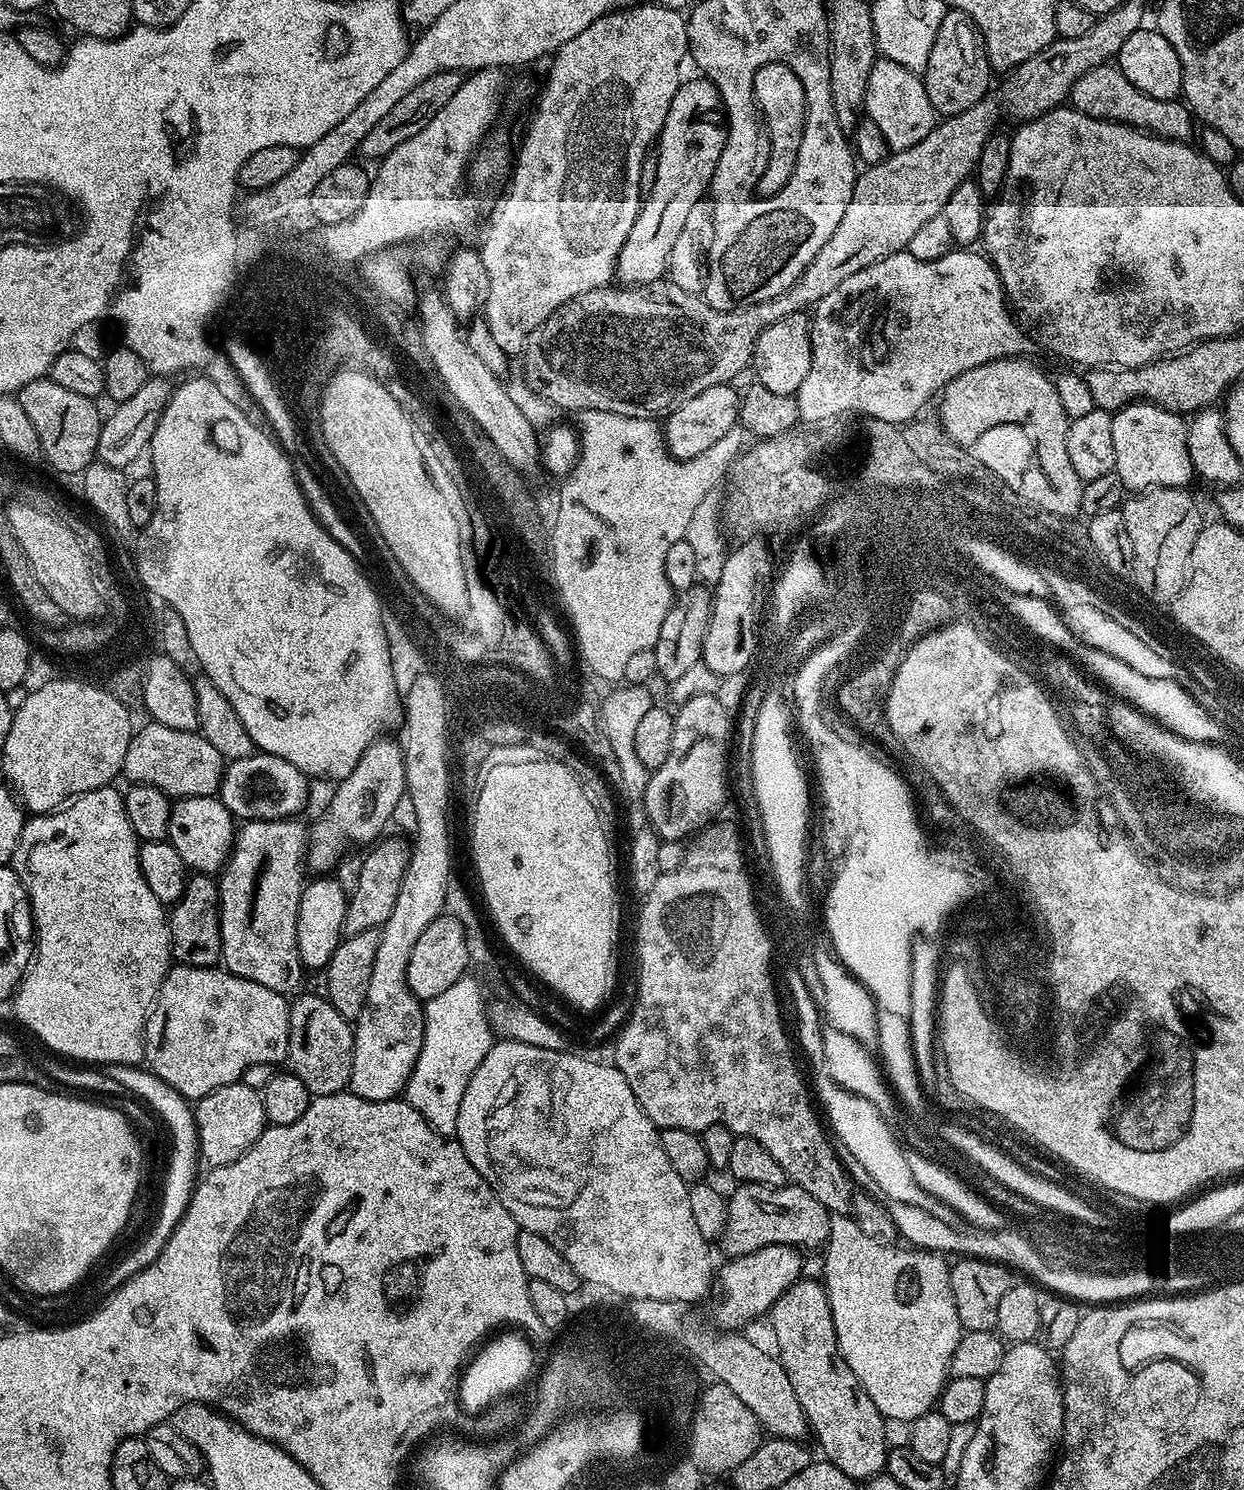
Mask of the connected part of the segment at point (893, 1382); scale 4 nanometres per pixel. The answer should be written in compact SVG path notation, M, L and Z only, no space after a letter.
M833 1215L828 1243L823 1249L822 1283L828 1291L837 1352L885 1421L911 1422L937 1407L940 1392L950 1379L948 1367L962 1329L950 1286L949 1261L944 1261L947 1259L943 1255L911 1246L892 1247L896 1246L866 1238L851 1215Z

